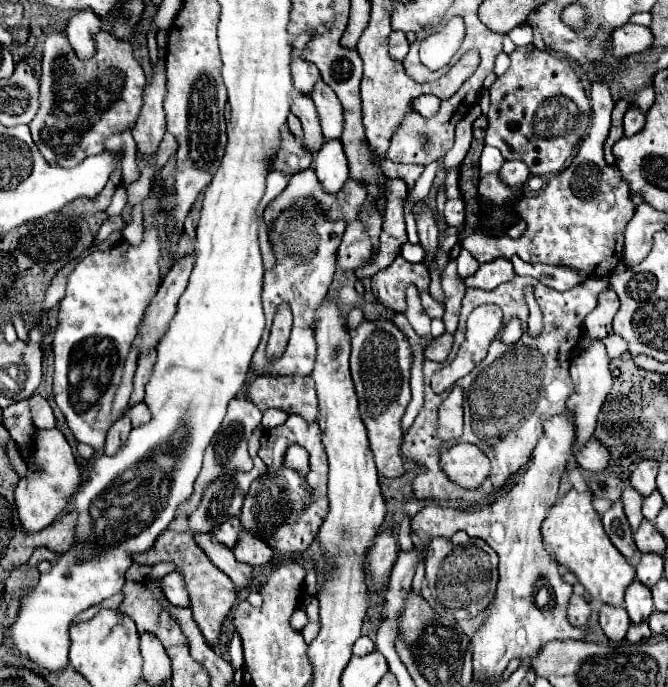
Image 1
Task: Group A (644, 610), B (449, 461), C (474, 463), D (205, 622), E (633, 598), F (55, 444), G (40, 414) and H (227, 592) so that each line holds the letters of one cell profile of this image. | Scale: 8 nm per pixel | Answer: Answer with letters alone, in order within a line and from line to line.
A E
B C
D H
F
G

